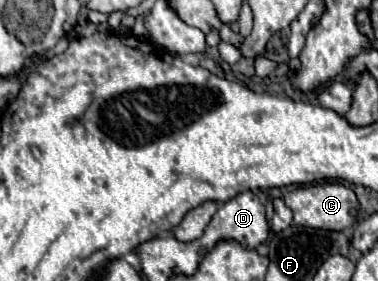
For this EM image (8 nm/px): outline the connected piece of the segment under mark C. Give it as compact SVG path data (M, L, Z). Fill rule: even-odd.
M325 182L325 184L295 188L287 192L283 200L293 210L293 222L297 226L319 228L319 230L335 230L335 232L347 230L357 222L357 216L361 210L355 192L339 182Z

